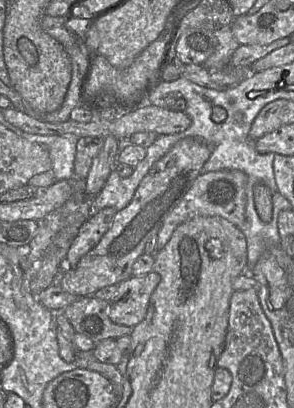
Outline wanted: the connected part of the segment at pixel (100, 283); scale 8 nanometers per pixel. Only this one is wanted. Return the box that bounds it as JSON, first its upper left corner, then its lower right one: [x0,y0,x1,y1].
[52,137,212,296]

